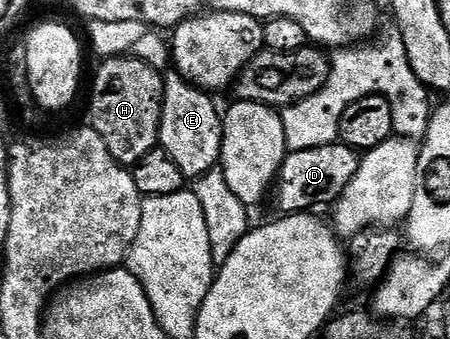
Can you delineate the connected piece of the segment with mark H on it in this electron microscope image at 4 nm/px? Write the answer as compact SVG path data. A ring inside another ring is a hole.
M132 56L106 58L93 78L93 95L89 98L88 125L99 136L116 162L126 168L137 165L143 156L158 149L160 136L162 71Z

